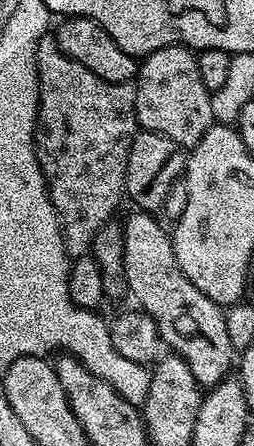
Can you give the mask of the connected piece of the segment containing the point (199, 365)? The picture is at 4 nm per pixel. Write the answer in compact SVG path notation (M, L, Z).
M133 211L126 221L123 221L123 271L129 288L128 296L134 297L141 312L155 319L157 330L162 342L177 356L183 358L187 367L191 367L191 375L203 387L212 387L230 376L235 365L235 351L231 347L231 338L227 335L225 309L216 305L187 275L183 275L183 267L179 267L179 259L175 259L175 247L168 228L164 229L149 211Z

